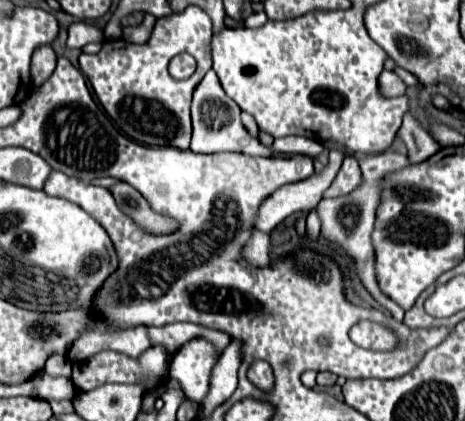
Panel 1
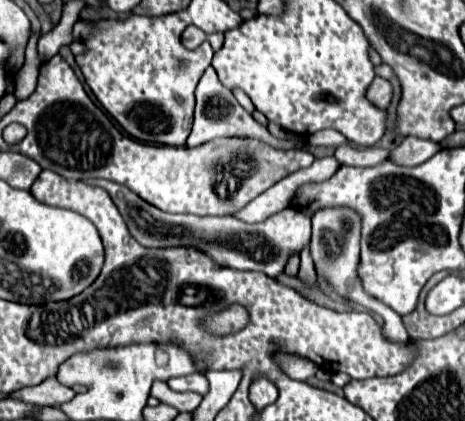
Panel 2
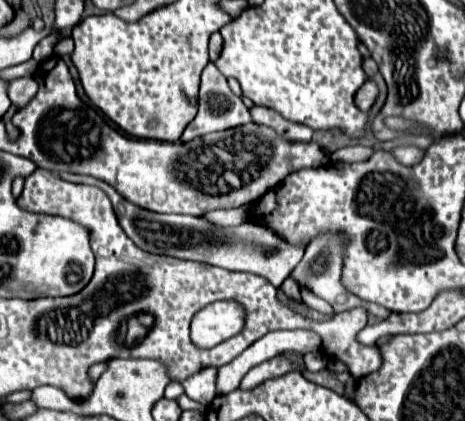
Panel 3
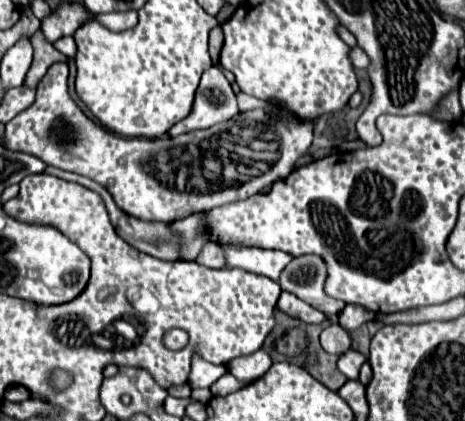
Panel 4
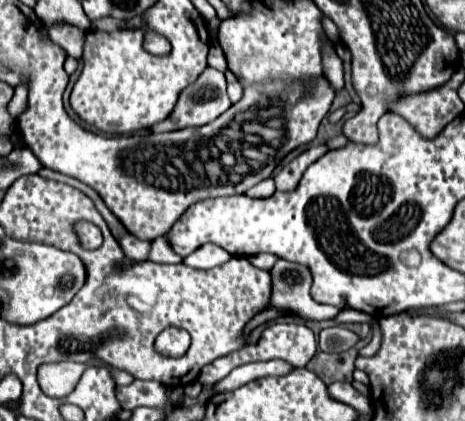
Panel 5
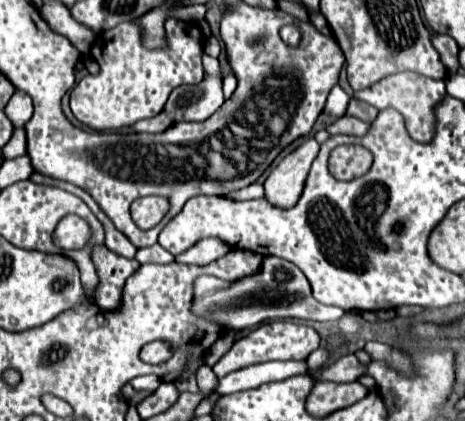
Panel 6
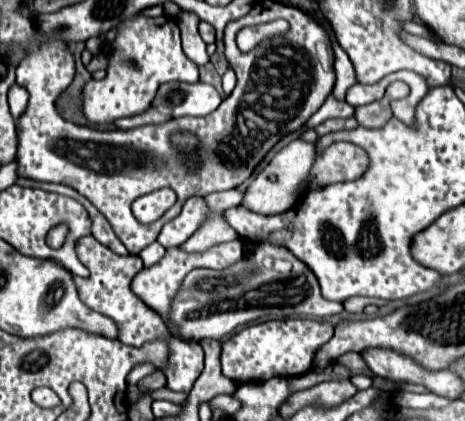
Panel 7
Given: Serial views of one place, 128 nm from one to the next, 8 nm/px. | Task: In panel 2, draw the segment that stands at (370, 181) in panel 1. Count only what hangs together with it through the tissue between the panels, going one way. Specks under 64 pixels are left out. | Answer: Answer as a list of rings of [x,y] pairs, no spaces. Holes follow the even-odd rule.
[[[338,132],[338,158],[350,166],[376,166],[390,158],[390,152],[384,148],[354,148]],[[322,208],[320,212],[316,212],[312,216],[312,242],[310,242],[310,250],[312,250],[312,258],[316,264],[316,270],[334,286],[334,290],[368,308],[370,312],[376,312],[384,318],[384,330],[388,332],[388,338],[398,340],[398,336],[408,334],[404,324],[402,324],[402,316],[398,312],[394,312],[392,308],[388,308],[384,302],[368,296],[368,292],[364,292],[362,284],[360,284],[360,274],[358,274],[358,260],[360,260],[360,214],[354,212],[352,208]]]

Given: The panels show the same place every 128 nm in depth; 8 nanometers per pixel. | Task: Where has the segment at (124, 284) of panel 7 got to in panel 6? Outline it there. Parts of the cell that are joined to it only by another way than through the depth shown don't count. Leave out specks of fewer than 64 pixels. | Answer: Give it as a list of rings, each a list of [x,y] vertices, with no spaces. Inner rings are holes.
[[[96,246],[92,252],[92,260],[98,270],[98,290],[94,302],[102,310],[114,310],[120,304],[120,294],[126,278],[138,270],[138,260],[120,258],[118,254],[110,252],[106,246]]]

